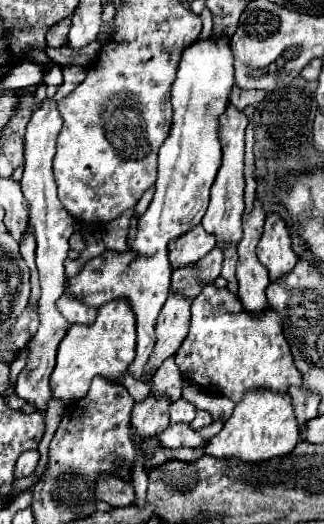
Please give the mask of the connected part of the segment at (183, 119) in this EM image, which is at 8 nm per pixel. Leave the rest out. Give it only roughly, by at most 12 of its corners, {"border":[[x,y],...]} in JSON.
{"border":[[228,37],[184,49],[156,193],[126,251],[86,261],[64,293],[128,301],[136,379],[170,291],[168,243],[200,225],[222,159]]}

